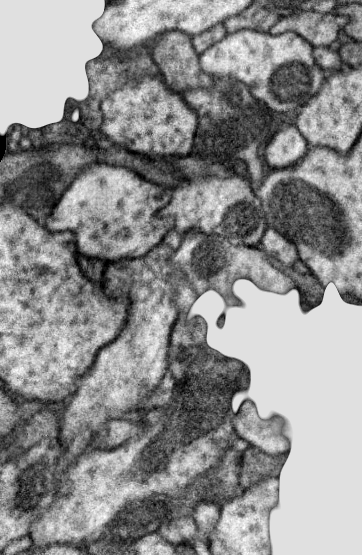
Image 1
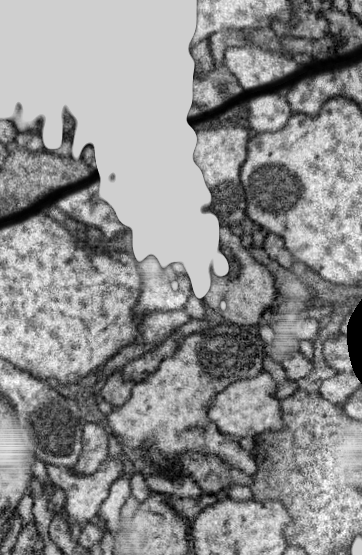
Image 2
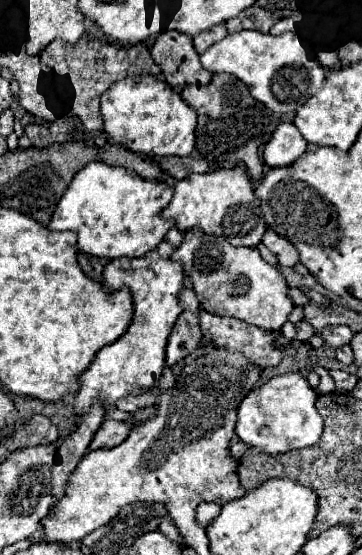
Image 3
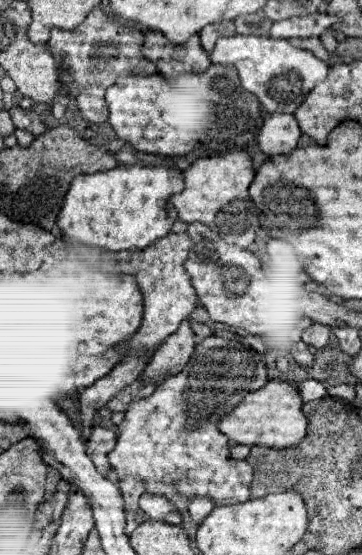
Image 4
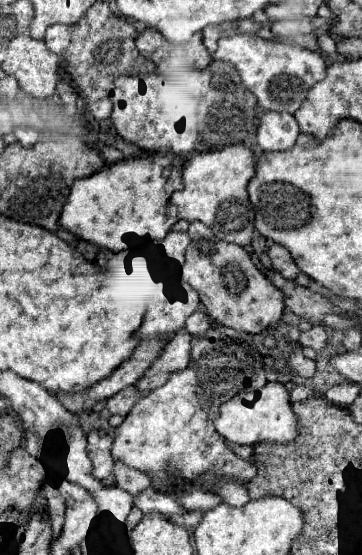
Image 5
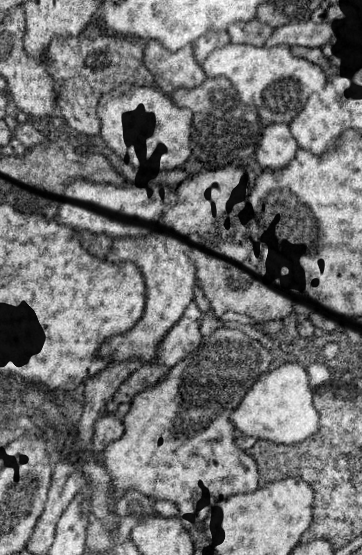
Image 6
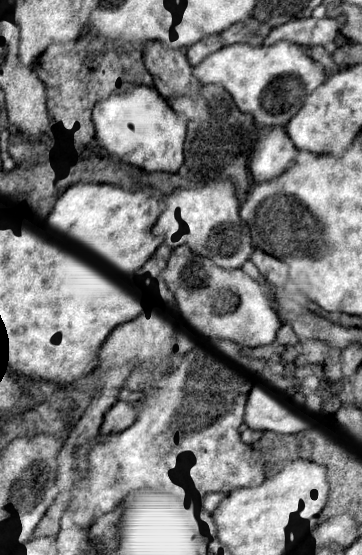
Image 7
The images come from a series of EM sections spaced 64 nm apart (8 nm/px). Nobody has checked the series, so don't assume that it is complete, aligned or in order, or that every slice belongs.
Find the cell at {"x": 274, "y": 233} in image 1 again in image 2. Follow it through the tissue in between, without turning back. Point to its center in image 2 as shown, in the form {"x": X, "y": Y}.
{"x": 275, "y": 247}

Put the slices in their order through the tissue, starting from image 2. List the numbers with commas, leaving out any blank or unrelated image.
2, 5, 4, 6, 7, 3, 1

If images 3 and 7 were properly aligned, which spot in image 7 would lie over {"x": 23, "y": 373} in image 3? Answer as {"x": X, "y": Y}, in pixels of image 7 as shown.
{"x": 34, "y": 357}

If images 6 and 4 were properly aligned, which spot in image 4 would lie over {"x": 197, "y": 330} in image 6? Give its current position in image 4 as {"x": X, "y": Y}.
{"x": 193, "y": 339}

